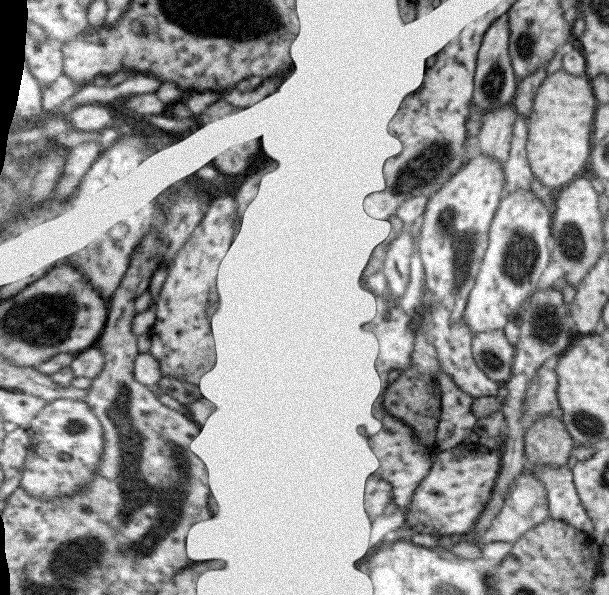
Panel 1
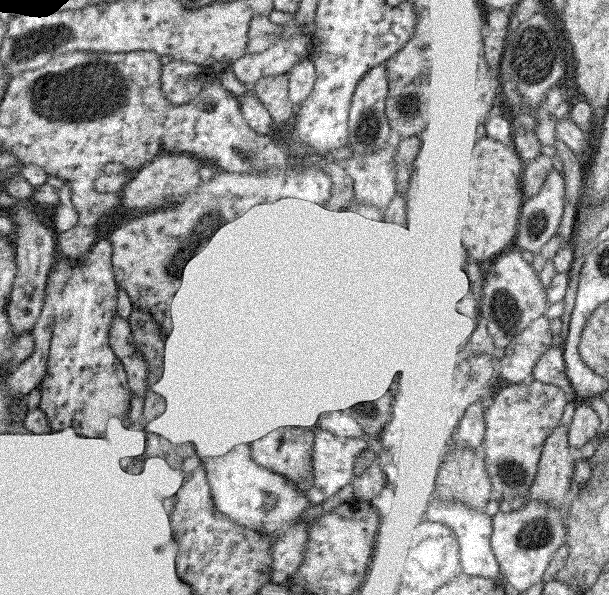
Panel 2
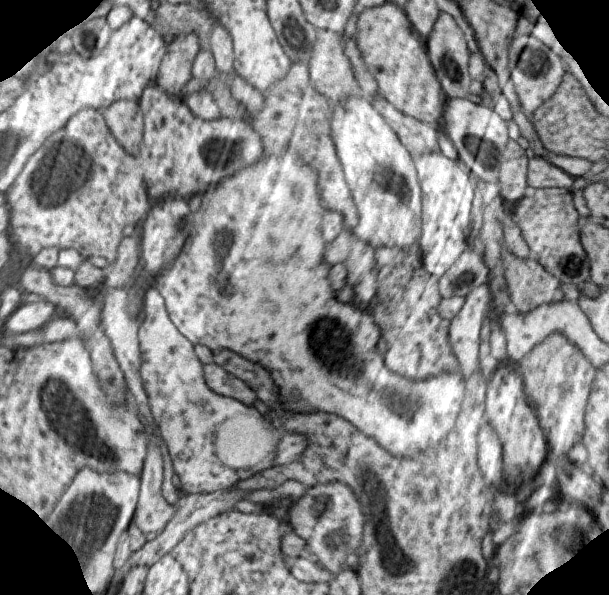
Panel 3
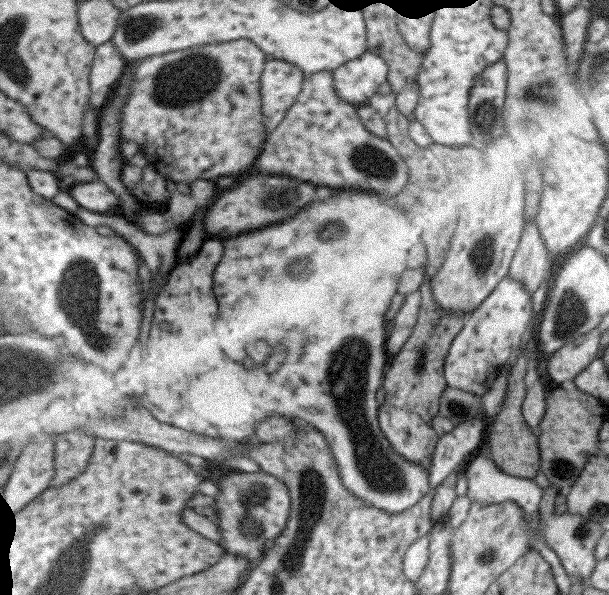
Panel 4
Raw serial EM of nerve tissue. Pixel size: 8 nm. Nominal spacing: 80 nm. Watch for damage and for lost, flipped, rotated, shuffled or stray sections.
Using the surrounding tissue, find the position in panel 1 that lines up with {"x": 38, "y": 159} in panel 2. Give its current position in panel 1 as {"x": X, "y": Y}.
{"x": 175, "y": 70}

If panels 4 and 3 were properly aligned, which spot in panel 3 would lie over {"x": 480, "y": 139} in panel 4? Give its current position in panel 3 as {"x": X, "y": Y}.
{"x": 299, "y": 47}

